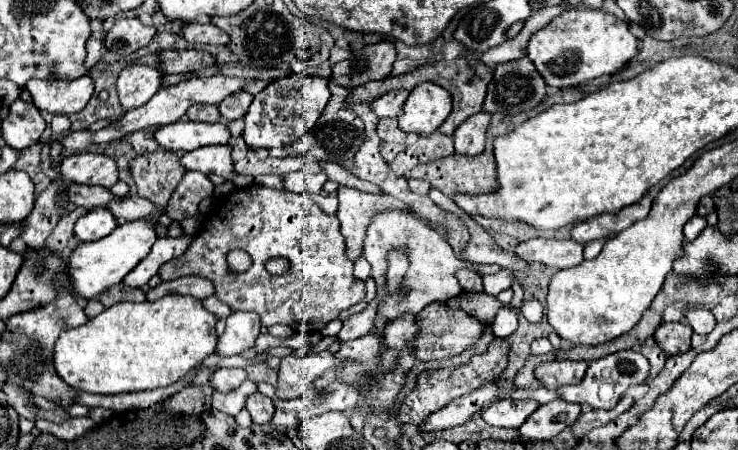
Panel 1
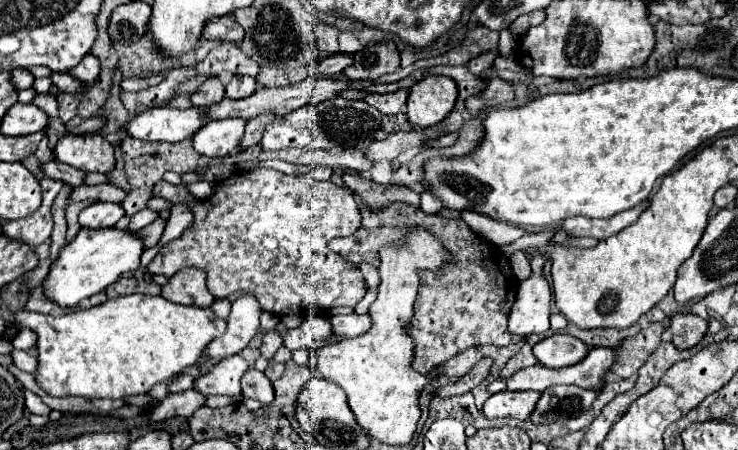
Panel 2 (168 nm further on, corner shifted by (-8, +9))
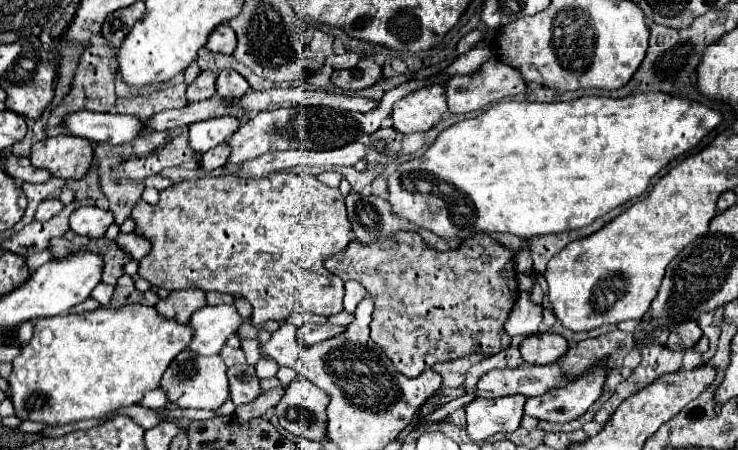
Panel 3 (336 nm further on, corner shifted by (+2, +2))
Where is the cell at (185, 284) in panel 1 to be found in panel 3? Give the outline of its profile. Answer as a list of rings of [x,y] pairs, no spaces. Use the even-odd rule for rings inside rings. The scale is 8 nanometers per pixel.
[[[188,287],[180,291],[172,291],[166,299],[156,303],[156,311],[166,319],[174,319],[178,323],[188,323],[192,313],[200,307],[206,307],[206,293],[198,287]]]

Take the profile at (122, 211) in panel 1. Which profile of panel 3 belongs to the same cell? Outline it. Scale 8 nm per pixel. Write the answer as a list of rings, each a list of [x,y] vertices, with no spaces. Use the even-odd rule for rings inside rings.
[[[44,199],[44,201],[40,203],[38,211],[36,211],[36,219],[38,219],[38,221],[48,221],[50,217],[58,215],[62,207],[64,207],[64,205],[62,205],[60,199]]]

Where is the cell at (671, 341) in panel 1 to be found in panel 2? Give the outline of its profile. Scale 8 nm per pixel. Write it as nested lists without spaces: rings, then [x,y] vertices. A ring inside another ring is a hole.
[[[676,314],[670,320],[672,342],[680,350],[696,346],[704,338],[706,330],[708,330],[708,320],[696,314]]]

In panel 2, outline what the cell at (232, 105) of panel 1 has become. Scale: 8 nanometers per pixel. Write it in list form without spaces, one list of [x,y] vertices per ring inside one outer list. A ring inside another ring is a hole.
[[[232,76],[232,80],[226,84],[226,96],[228,98],[244,98],[256,92],[256,80],[252,76]]]

